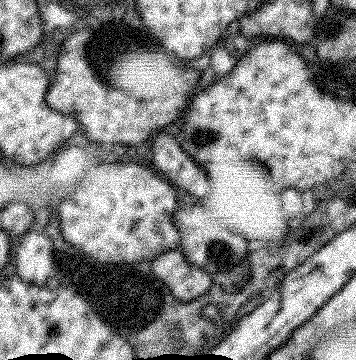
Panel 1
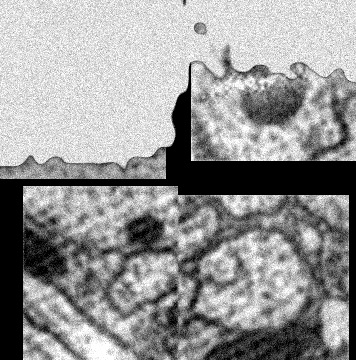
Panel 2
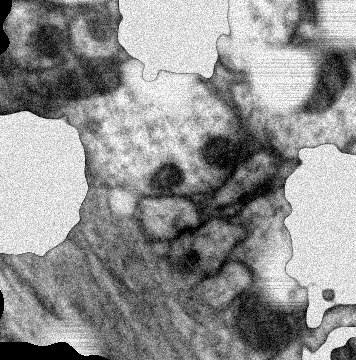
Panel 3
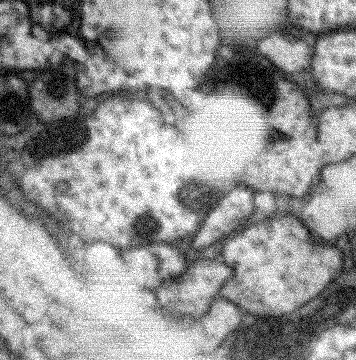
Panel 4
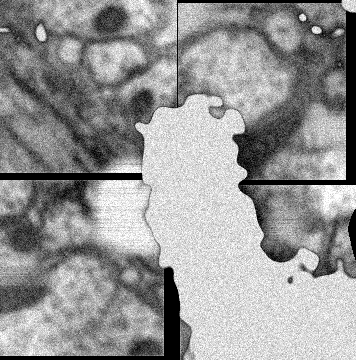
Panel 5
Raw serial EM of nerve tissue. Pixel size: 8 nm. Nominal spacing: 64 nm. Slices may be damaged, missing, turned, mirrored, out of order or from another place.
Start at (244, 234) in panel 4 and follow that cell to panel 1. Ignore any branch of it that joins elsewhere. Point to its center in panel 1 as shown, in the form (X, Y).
(119, 213)

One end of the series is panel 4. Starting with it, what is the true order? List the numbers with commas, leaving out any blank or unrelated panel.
4, 3, 5, 1, 2

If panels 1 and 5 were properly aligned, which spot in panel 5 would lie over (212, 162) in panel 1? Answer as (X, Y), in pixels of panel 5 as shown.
(149, 14)

